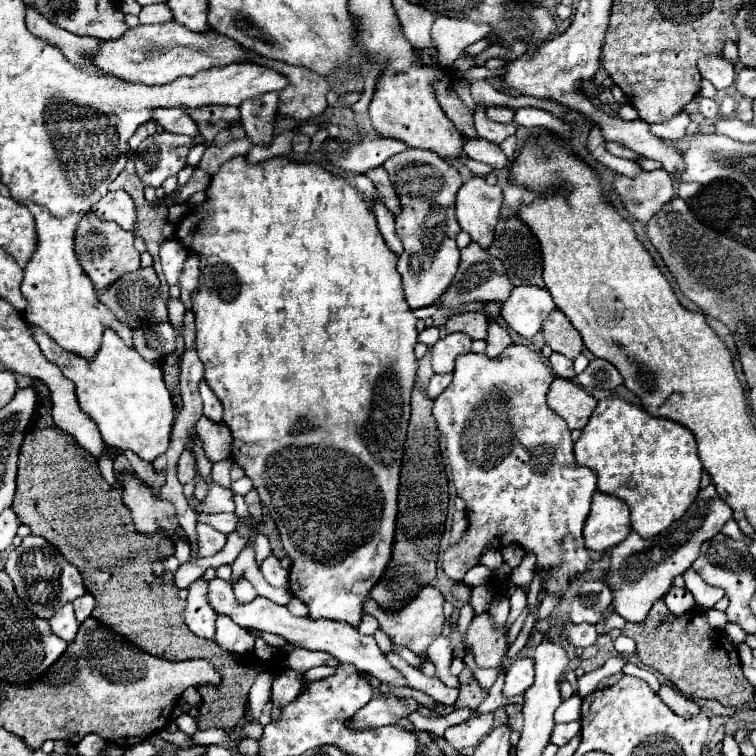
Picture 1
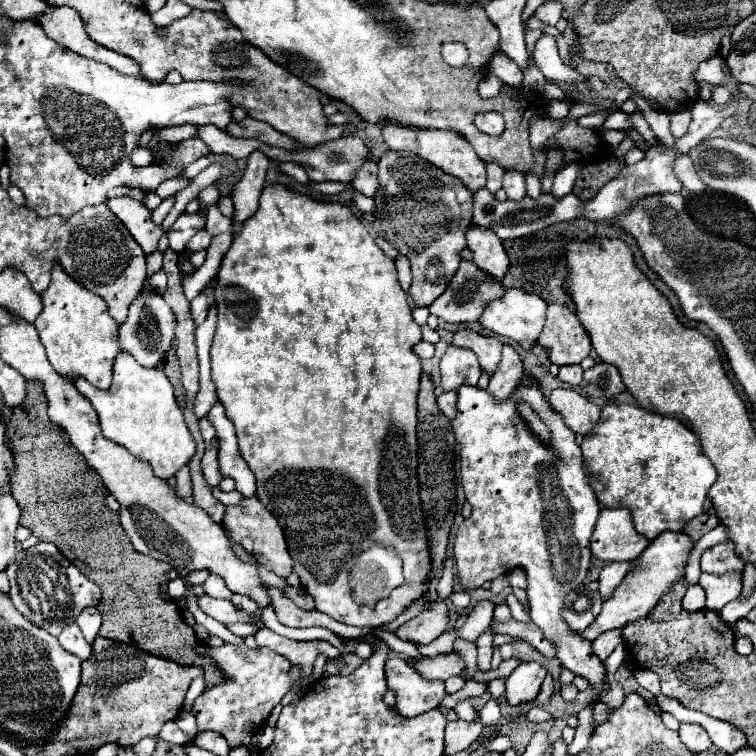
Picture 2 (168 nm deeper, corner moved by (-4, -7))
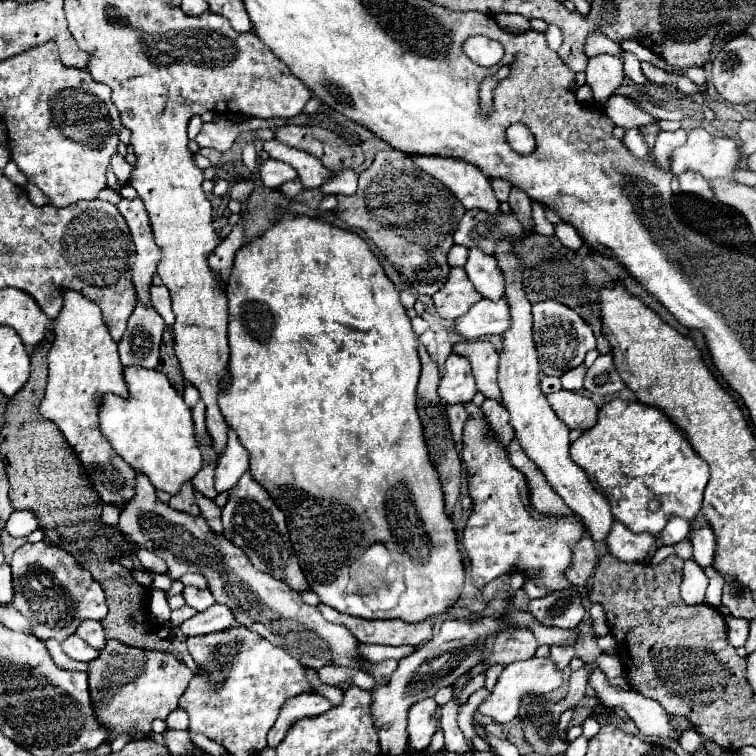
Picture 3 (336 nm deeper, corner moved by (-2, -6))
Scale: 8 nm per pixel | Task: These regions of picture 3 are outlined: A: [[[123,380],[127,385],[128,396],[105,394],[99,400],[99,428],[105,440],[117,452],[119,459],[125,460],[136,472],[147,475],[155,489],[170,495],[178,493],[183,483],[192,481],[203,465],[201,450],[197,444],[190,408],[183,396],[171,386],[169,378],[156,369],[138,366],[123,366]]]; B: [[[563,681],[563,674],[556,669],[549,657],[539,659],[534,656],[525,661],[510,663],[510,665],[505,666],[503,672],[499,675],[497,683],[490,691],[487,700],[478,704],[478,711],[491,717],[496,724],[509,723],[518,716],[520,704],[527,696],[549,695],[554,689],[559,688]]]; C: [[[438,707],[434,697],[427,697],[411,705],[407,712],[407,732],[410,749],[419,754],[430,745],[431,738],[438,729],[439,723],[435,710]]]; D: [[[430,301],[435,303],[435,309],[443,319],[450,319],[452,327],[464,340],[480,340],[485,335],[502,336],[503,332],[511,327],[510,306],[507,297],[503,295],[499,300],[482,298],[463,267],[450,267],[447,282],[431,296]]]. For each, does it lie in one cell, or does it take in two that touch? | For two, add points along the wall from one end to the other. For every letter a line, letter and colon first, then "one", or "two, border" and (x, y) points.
A: one
B: one
C: one
D: two, border (481, 297), (467, 310), (452, 322)

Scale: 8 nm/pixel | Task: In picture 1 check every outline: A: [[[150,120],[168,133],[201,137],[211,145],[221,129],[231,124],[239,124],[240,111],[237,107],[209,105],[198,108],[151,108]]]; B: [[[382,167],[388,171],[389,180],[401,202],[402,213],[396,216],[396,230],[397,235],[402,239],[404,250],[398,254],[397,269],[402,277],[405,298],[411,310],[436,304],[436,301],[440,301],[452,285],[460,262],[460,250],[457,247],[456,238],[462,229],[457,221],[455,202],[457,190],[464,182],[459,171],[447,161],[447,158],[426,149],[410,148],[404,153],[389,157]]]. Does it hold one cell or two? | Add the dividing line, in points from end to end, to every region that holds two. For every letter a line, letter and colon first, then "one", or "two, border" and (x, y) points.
A: two, border (182, 108), (194, 122), (199, 133)
B: one

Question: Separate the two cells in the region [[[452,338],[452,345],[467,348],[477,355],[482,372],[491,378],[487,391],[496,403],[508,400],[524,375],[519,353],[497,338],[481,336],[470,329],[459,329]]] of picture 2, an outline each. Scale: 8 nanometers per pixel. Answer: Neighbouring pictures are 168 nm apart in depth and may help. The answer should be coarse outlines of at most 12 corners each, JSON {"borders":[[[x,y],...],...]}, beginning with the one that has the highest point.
{"borders":[[[459,329],[452,345],[477,355],[482,372],[493,376],[503,342]],[[504,344],[502,360],[487,391],[496,403],[520,385],[524,366],[519,353]]]}

